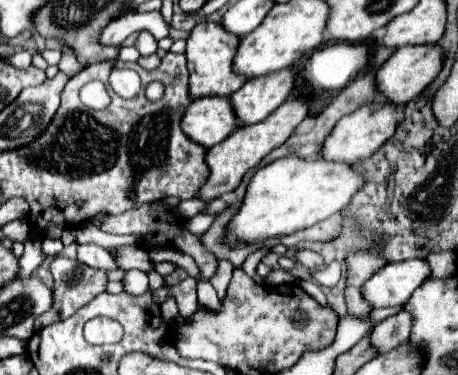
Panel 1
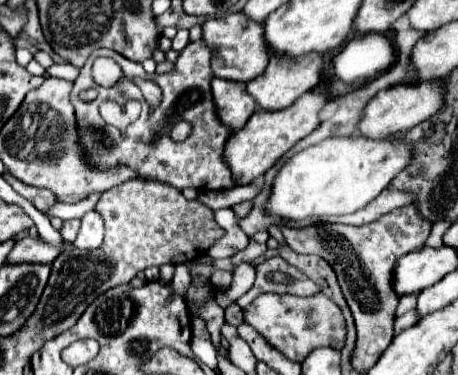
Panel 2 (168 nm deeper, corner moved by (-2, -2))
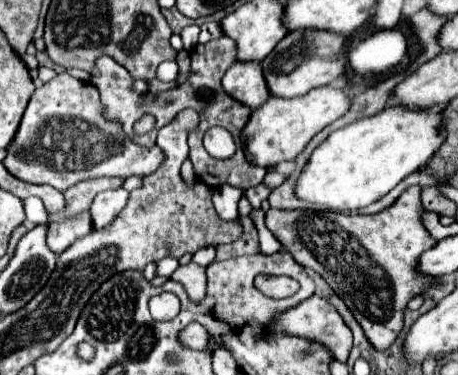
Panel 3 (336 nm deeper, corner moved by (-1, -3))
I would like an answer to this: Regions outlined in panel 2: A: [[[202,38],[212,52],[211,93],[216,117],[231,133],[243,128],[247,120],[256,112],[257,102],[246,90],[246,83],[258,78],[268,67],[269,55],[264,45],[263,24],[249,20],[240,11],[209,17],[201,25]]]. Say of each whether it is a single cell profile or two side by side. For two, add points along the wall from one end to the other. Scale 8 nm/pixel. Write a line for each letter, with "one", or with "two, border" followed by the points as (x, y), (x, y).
A: two, border (213, 78), (219, 77), (245, 84)

